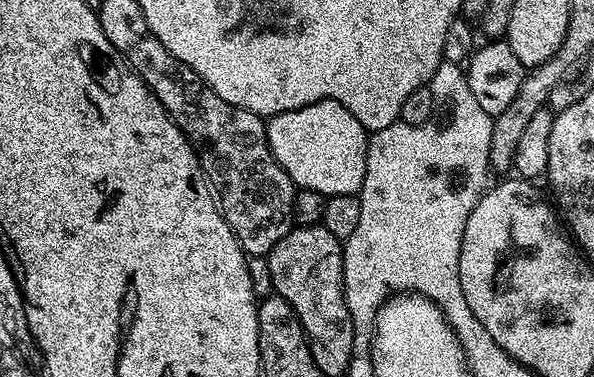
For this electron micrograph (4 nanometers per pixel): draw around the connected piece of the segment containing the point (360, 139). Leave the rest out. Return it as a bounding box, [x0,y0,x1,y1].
[265,98,369,195]

